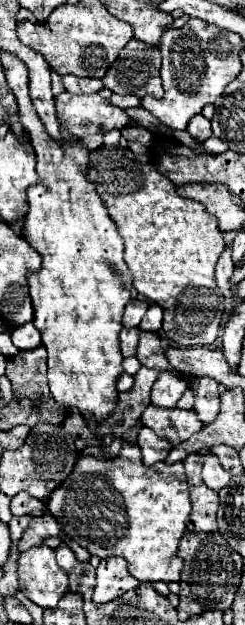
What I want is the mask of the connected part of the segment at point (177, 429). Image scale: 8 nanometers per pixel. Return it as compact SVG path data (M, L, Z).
M148 405L140 421L158 437L170 439L172 447L202 429L202 421L198 421L198 413L194 413L194 409L158 409L156 405Z

